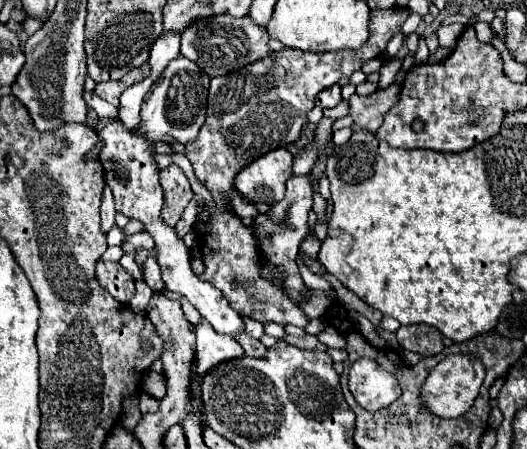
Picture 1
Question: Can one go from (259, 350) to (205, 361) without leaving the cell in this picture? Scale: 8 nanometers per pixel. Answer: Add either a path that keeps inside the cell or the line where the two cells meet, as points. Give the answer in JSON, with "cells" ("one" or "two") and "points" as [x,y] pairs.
{"cells":"two","points":[[235,337],[236,342],[238,342],[238,344],[240,344],[240,346],[242,347],[242,350],[244,350],[245,355]]}

